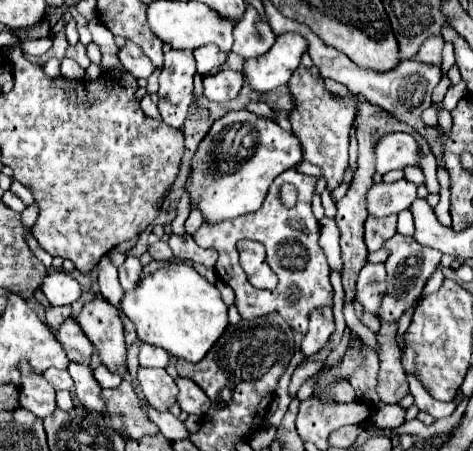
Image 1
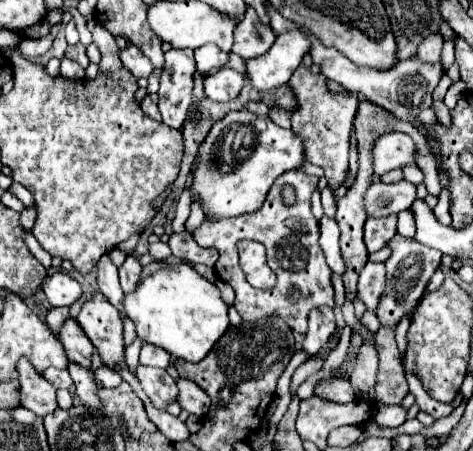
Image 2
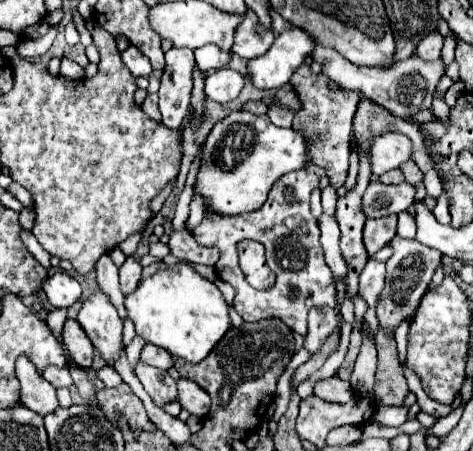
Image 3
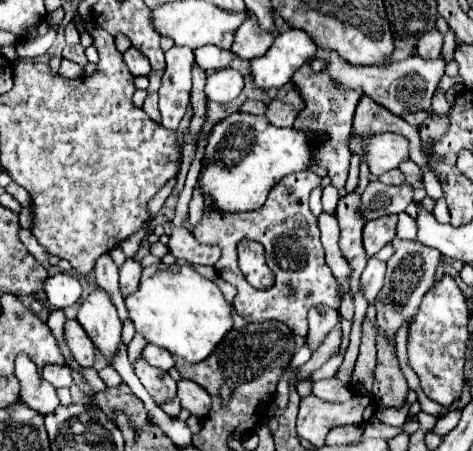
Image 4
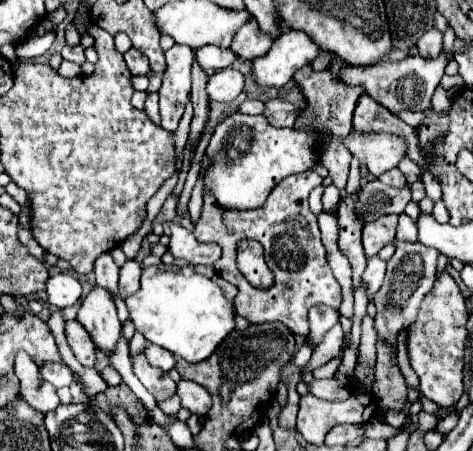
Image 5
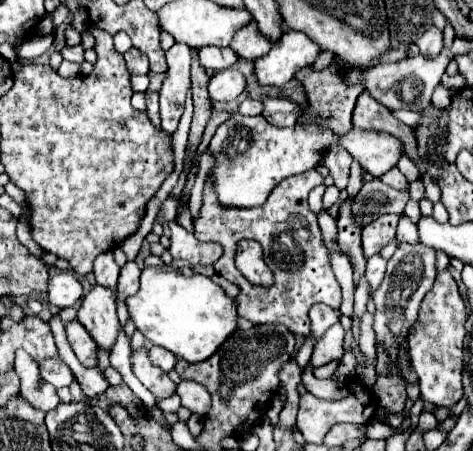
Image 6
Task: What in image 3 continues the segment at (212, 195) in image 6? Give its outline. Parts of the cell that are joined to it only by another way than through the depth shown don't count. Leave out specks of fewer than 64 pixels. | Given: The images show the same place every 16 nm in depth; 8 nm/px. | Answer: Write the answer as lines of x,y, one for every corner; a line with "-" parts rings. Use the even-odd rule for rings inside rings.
290,172
288,176
282,176
268,194
268,200
262,208
256,212
244,212
236,216
218,216
218,214
204,214
204,220
194,228
194,238
204,246
218,246
220,248
220,260
216,264
216,274
230,282
236,288
234,308
246,322
258,322
266,318
280,318
286,322
286,326
306,336
308,332
308,310
314,306
330,306
336,308
336,282
332,276
332,270
324,262
324,250
320,246
320,230
318,220
312,216
308,198
310,192
320,184
320,178
310,172
-
286,188
292,190
294,200
286,200
-
240,240
256,240
264,244
268,266
276,274
274,288
257,290
252,288
238,266
238,254
236,244

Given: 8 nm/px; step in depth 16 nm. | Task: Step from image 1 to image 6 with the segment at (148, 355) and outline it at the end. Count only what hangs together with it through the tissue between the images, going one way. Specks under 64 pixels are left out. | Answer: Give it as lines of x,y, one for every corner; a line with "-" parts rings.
152,346
150,348
150,360
156,366
160,366
164,372
174,370
174,366
176,366
176,356
172,352
168,352
166,348
160,348
160,346

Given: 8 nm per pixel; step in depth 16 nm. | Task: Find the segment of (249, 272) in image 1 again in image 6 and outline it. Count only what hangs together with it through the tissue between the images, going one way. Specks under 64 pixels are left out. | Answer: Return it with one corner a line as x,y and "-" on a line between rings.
242,240
238,244
236,268
255,285
270,286
272,284
272,272
262,258
260,244
256,244
254,240

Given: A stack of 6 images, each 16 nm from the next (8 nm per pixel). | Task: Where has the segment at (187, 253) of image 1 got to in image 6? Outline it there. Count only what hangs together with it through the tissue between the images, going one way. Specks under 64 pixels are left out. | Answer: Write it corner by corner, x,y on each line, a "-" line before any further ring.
172,224
170,236
170,254
172,258
188,260
192,266
196,264
214,264
222,256
222,246
216,242
200,242
192,232
186,232
182,226

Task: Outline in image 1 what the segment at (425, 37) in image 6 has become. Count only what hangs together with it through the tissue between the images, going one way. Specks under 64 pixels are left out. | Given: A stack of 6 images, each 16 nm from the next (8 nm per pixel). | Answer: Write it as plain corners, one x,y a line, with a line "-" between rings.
442,36
426,38
424,44
420,46
416,58
420,62
426,62
426,64
440,64
442,62
442,44
444,44

